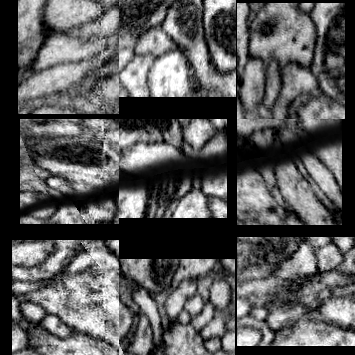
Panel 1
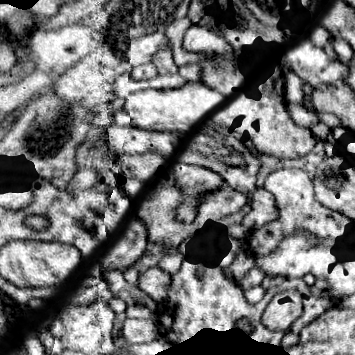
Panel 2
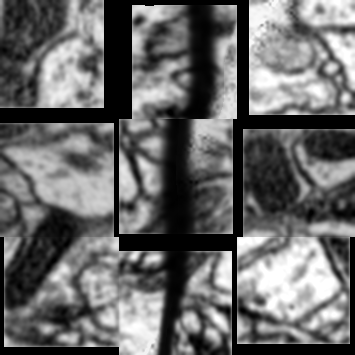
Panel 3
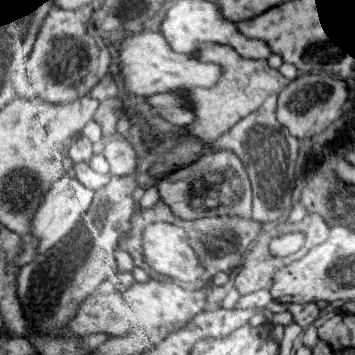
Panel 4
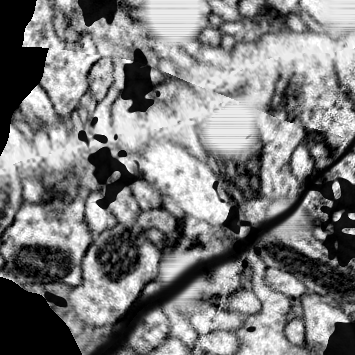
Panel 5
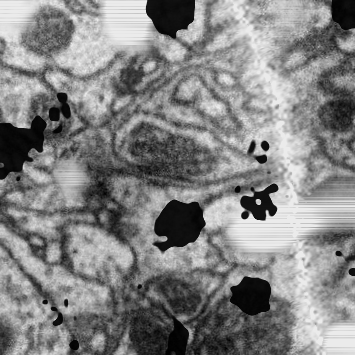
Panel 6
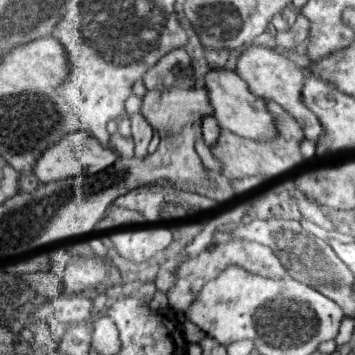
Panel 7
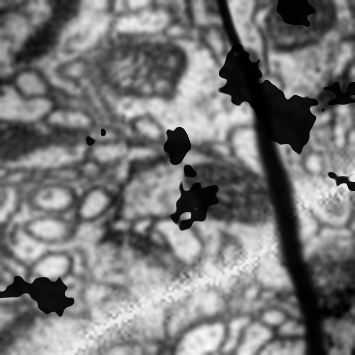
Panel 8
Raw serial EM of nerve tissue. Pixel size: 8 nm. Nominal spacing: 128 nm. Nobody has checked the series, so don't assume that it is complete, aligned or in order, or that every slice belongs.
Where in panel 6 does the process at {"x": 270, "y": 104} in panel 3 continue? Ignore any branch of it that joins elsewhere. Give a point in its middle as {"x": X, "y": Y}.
{"x": 49, "y": 225}

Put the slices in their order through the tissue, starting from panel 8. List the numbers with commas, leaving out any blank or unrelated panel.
8, 5, 1, 2, 6, 7, 4, 3

